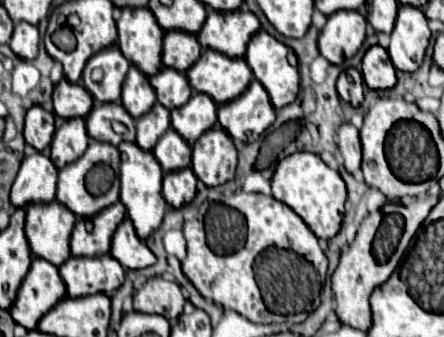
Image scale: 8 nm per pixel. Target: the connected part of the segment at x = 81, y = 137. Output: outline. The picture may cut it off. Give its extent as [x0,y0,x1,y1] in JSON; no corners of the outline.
[51,118,89,168]

